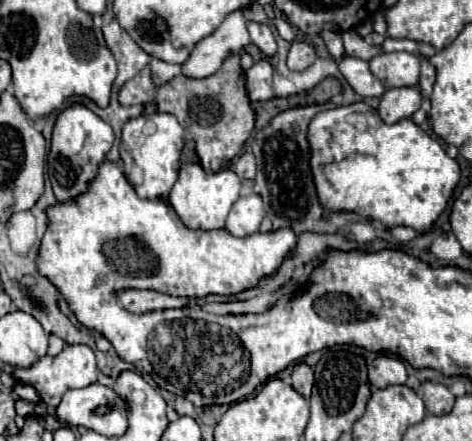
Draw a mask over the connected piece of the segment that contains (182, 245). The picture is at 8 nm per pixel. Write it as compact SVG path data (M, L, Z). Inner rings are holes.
M105 160L89 188L71 202L57 202L47 208L47 230L37 254L39 272L55 284L67 300L75 318L99 334L103 334L125 362L137 364L147 358L147 338L159 324L159 312L136 315L117 305L115 292L125 288L151 288L171 296L203 298L207 294L237 294L259 282L261 276L273 274L289 250L295 246L293 230L257 232L235 238L227 230L191 230L187 228L171 204L163 198L141 200L127 182L117 164ZM123 234L139 234L155 254L159 254L159 274L129 276L115 274L103 258L103 242L123 238Z

